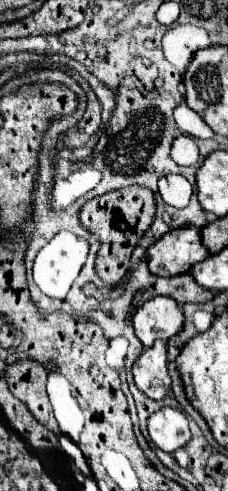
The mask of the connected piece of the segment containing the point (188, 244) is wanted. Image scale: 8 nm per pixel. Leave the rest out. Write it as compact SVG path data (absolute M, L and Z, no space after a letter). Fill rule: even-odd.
M188 227L168 231L160 239L156 239L146 251L148 269L158 277L188 273L190 265L206 257L208 251L200 241L200 233Z

